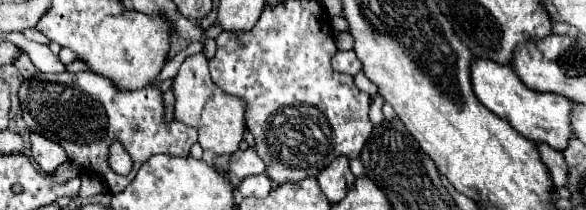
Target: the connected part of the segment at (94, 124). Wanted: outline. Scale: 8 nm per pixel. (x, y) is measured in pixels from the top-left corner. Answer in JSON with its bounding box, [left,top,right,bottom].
[18,70,198,194]

